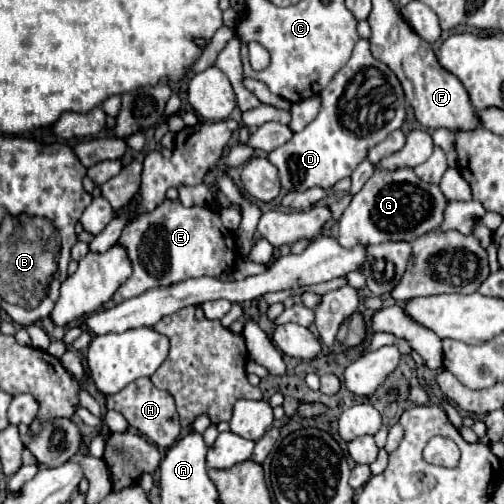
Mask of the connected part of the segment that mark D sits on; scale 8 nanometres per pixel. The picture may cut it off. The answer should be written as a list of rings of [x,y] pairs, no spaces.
[[[363,38],[355,44],[349,62],[335,74],[335,78],[329,82],[329,86],[321,92],[321,98],[323,98],[323,104],[321,104],[319,116],[311,124],[307,124],[301,132],[295,132],[289,142],[285,142],[277,150],[269,152],[269,156],[267,156],[269,162],[277,166],[279,178],[281,178],[281,184],[285,190],[303,192],[313,186],[321,186],[325,190],[333,188],[335,182],[351,176],[351,172],[357,168],[357,164],[361,160],[365,160],[365,156],[367,156],[369,148],[373,148],[373,144],[379,144],[391,132],[399,130],[405,120],[405,94],[403,94],[399,78],[391,72],[391,68],[387,64],[373,58],[373,54],[369,50],[369,40],[363,40]]]

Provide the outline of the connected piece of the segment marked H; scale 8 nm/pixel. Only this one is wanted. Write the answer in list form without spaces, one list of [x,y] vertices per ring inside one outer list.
[[[139,378],[139,380],[131,382],[127,388],[123,388],[121,392],[105,396],[105,404],[107,404],[109,410],[117,410],[119,414],[123,414],[125,420],[129,422],[129,426],[137,428],[141,434],[145,434],[159,448],[173,446],[177,442],[179,434],[181,434],[179,416],[177,416],[175,402],[173,402],[171,394],[155,388],[149,378]]]

